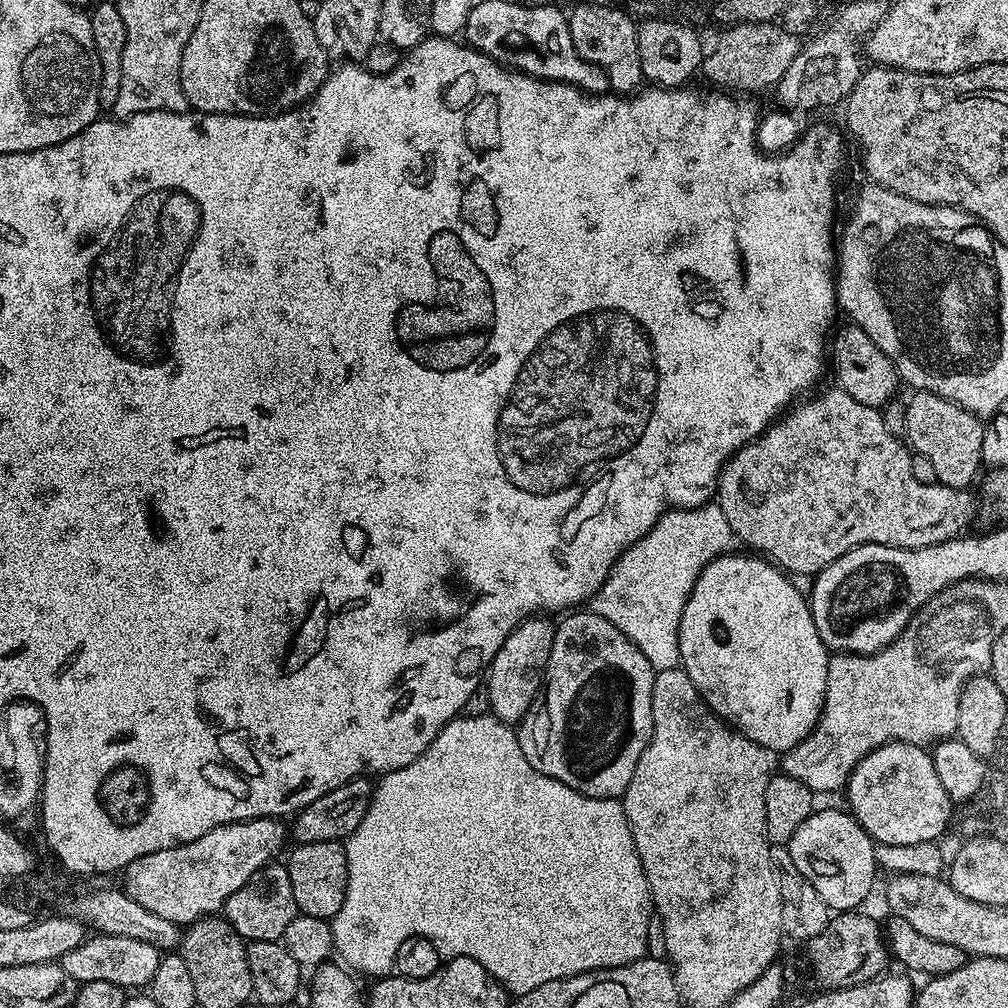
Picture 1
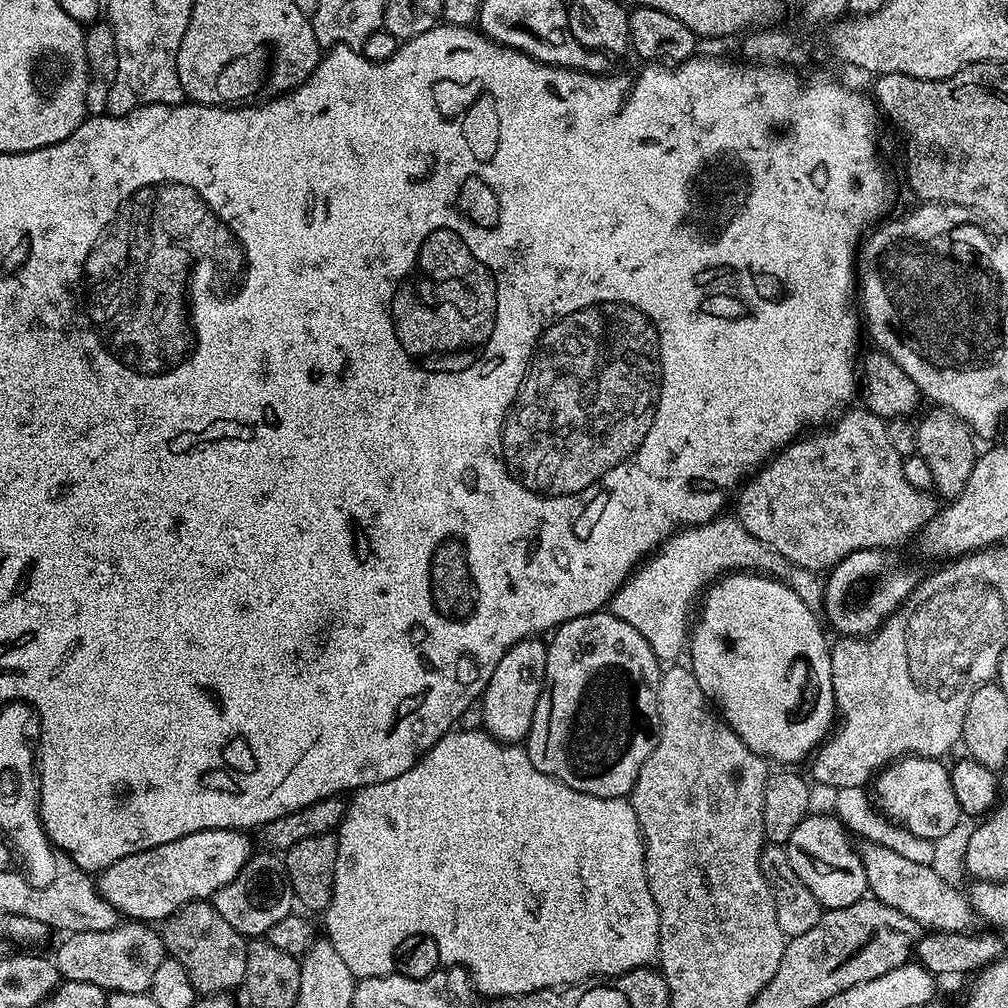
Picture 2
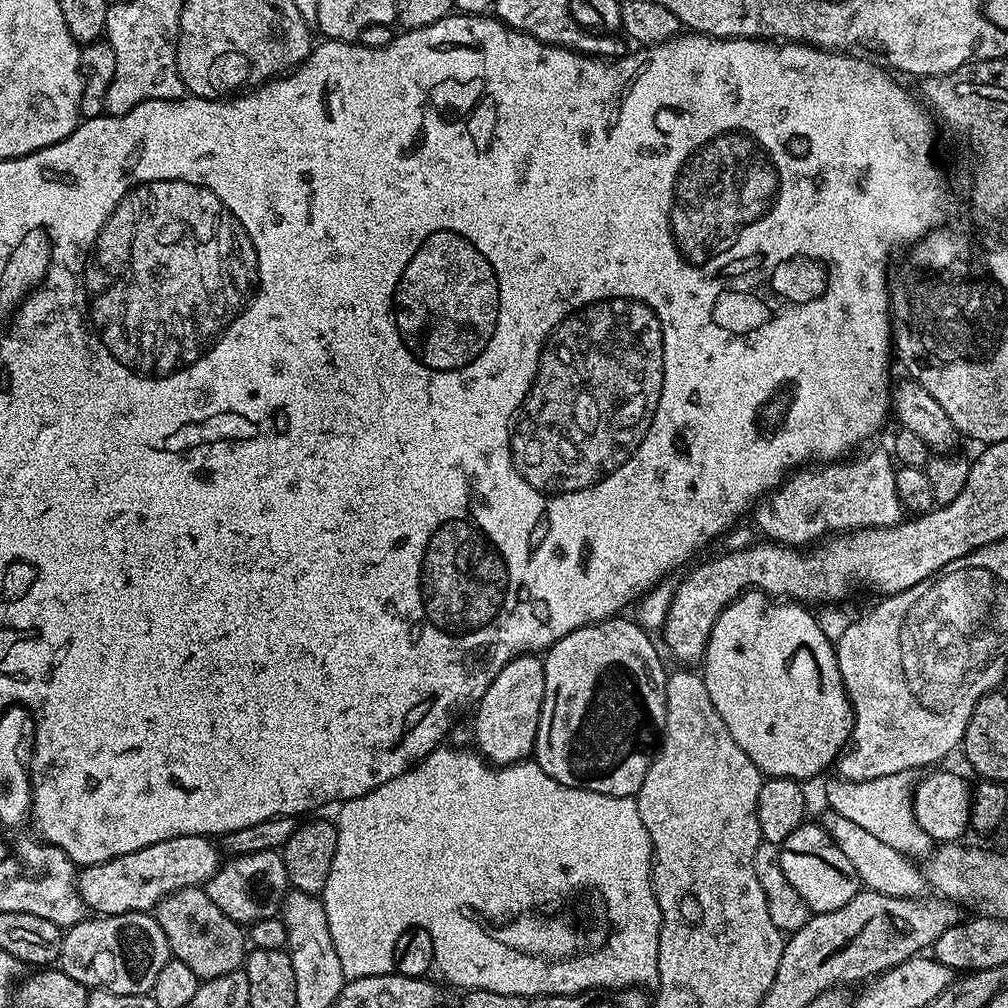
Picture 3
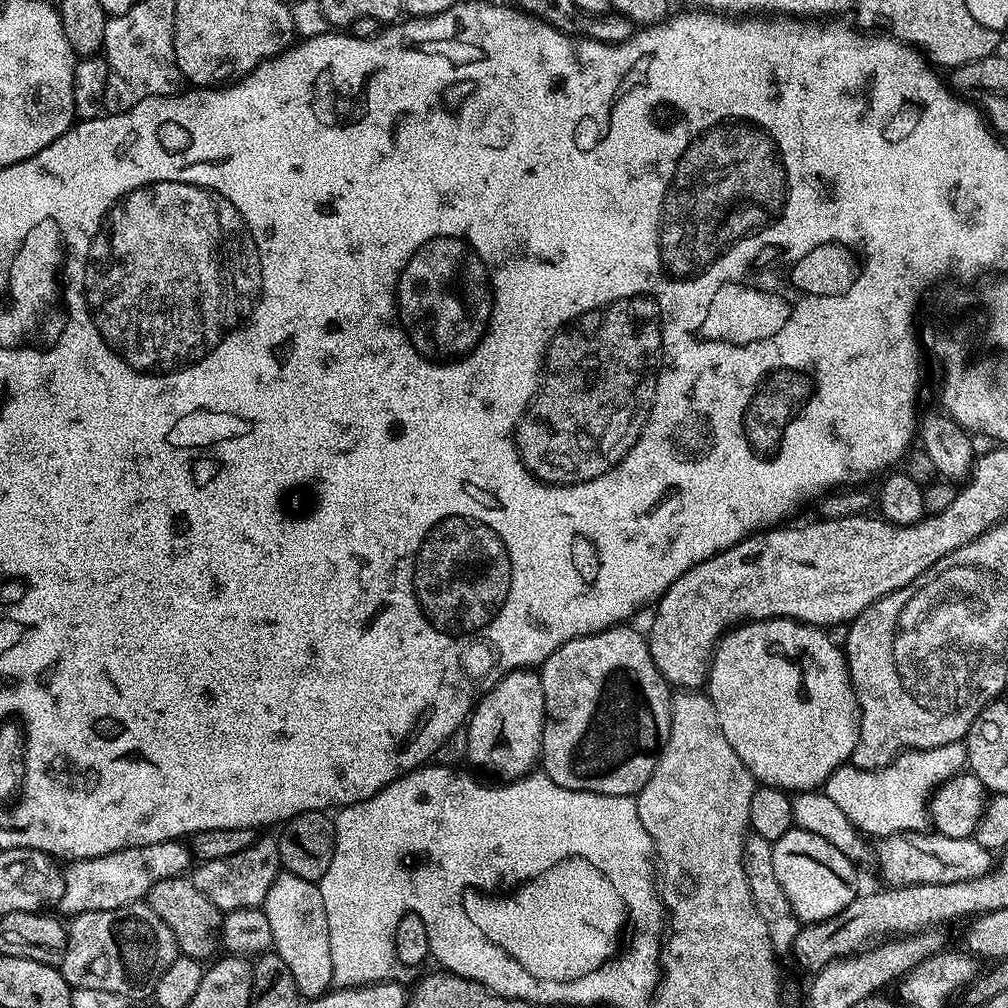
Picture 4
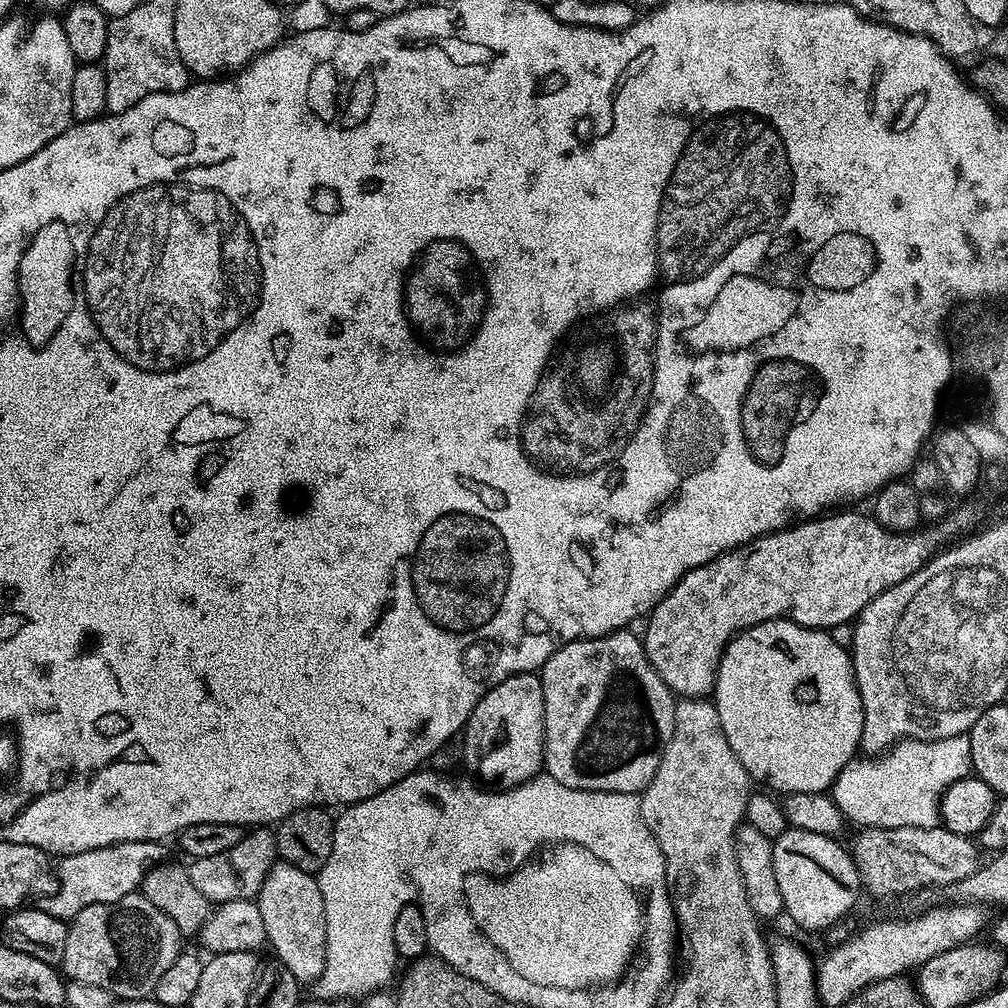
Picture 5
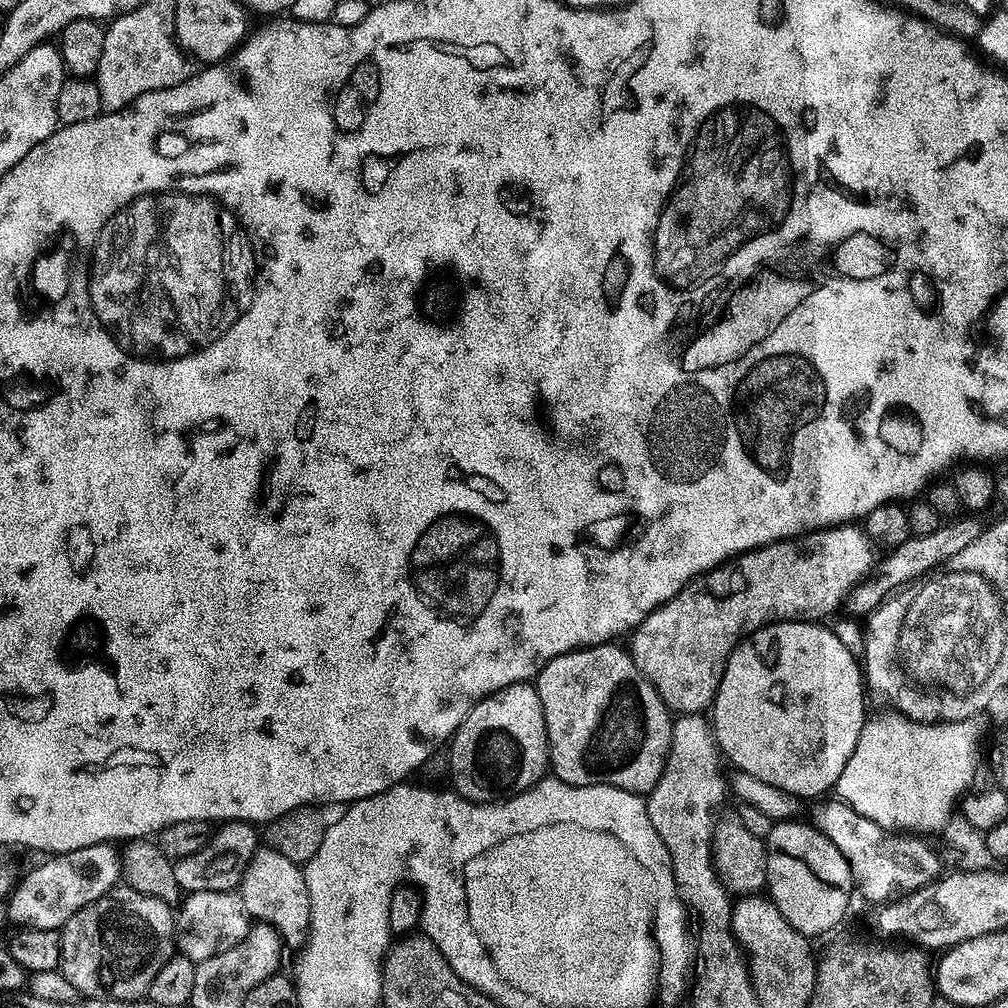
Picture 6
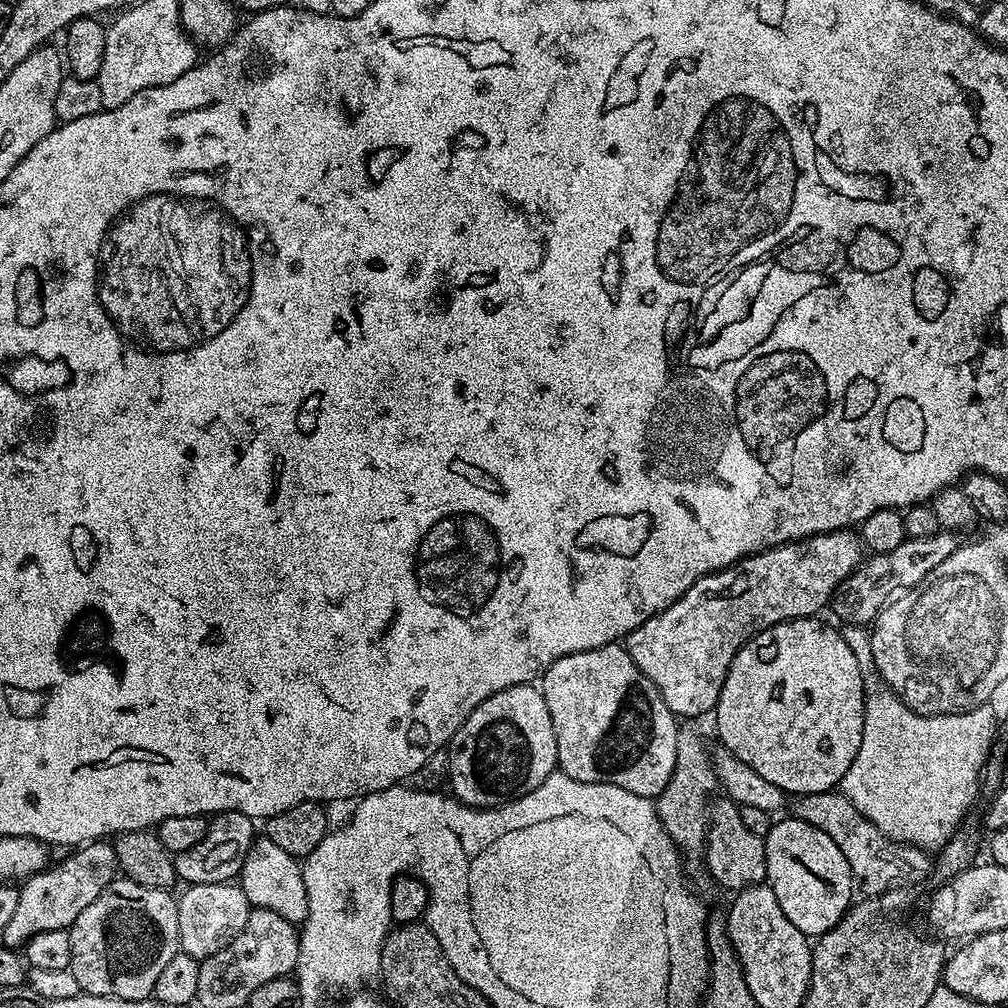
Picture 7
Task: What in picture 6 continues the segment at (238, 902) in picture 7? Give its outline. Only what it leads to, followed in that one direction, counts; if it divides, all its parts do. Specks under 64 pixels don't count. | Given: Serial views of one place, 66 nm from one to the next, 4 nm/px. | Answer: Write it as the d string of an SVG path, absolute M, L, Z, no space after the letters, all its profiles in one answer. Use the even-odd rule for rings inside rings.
M239 891L187 893L182 904L184 910L176 916L178 948L191 960L201 961L238 946L249 935L250 917Z

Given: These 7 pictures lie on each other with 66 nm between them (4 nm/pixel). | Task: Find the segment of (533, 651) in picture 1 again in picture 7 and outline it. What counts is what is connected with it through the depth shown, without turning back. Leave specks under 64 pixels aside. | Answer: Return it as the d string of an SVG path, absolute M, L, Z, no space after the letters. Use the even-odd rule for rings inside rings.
M519 684L486 698L486 702L479 704L447 741L447 752L451 795L469 808L495 808L534 790L558 768L554 726L550 722L550 710L546 710L543 691L532 684Z

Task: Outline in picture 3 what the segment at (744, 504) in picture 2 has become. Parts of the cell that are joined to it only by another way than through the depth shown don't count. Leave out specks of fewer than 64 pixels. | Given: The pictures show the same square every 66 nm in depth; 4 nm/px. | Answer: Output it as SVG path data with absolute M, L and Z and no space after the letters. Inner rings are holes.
M887 451L863 452L856 454L861 456L853 455L851 458L841 458L835 462L824 462L819 466L801 466L781 480L779 488L755 505L756 524L764 535L761 537L803 549L837 534L857 532L860 528L889 528L905 519L906 509L898 498L897 465L893 457Z

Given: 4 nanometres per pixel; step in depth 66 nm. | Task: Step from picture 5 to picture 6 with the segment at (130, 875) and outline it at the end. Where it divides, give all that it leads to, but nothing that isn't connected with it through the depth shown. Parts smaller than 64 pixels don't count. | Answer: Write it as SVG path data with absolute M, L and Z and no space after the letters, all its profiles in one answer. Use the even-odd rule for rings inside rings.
M111 843L95 844L86 846L82 850L70 850L53 855L44 864L44 868L32 868L28 873L23 873L19 879L10 899L7 901L8 912L16 926L29 926L32 928L50 928L53 930L63 929L63 926L71 916L78 914L91 902L100 896L107 896L113 888L117 887L122 880L122 856L115 852Z

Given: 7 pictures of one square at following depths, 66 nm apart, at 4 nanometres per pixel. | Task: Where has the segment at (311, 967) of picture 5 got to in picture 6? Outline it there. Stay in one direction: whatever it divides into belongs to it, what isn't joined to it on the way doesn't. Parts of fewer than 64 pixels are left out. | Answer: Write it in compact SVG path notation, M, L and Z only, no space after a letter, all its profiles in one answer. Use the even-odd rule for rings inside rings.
M271 846L263 847L251 859L238 891L249 917L270 925L287 947L289 944L300 948L307 941L312 926L312 906L301 865L290 862L290 858L282 858Z

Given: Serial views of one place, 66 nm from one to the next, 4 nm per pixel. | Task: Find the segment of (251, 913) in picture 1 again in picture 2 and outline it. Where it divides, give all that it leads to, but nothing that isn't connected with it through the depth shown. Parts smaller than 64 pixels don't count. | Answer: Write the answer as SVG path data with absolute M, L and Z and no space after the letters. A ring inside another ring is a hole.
M261 853L253 855L239 871L238 877L216 891L212 899L218 914L246 938L267 935L277 922L291 915L294 910L295 896L283 861L273 853Z

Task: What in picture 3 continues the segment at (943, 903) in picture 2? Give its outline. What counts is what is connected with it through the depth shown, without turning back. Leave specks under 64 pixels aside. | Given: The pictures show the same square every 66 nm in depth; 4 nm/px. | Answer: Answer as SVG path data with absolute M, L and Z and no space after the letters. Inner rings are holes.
M824 810L818 817L820 827L830 834L830 838L846 854L858 874L861 885L869 892L886 894L887 896L910 896L920 898L925 895L926 881L924 873L919 867L916 868L909 857L904 856L894 846L886 846L879 838L874 838L874 834L869 834L865 828L850 822L850 818L842 818L840 812Z

